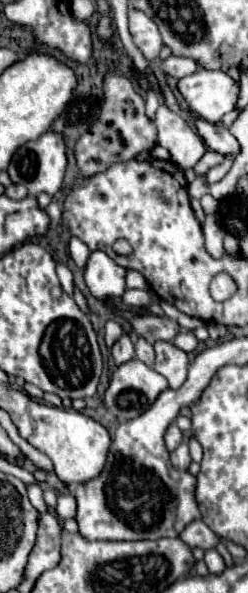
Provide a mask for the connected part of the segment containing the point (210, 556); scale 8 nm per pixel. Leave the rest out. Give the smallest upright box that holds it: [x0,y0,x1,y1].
[205,549,225,575]

